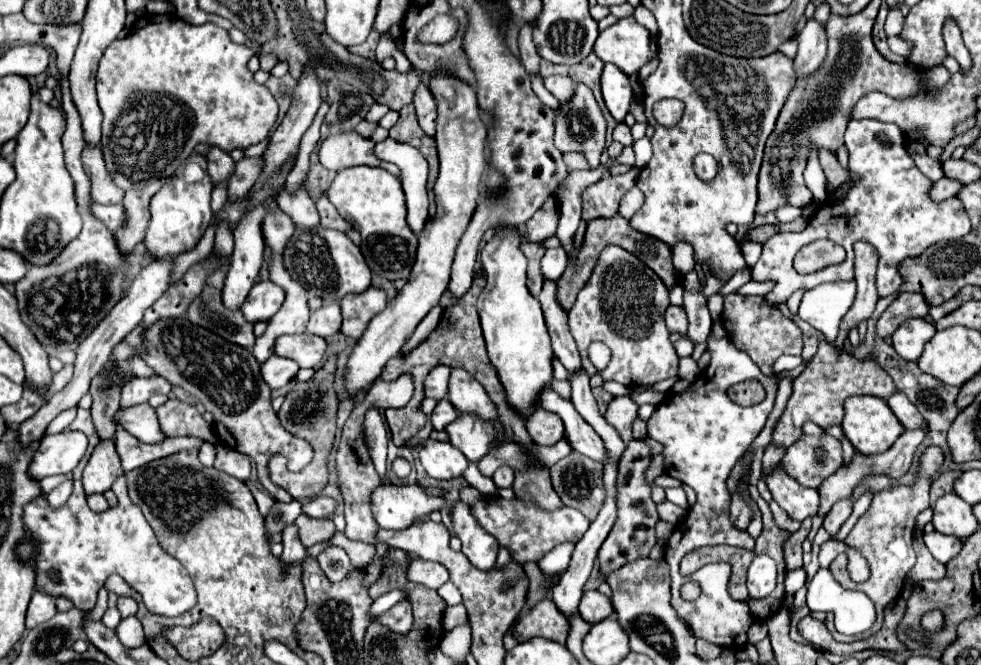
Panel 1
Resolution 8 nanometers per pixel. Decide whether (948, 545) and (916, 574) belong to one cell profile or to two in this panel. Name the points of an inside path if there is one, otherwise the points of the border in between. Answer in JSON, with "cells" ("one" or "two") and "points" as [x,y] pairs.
{"cells":"two","points":[[923,533],[924,542],[926,543],[926,546],[928,547],[930,554],[934,556],[934,558],[938,562],[941,562],[942,564],[946,565]]}

